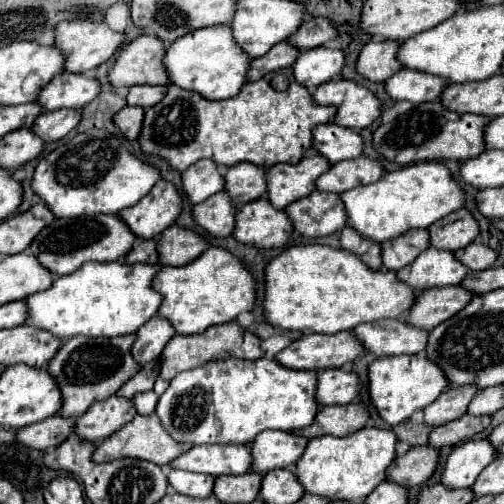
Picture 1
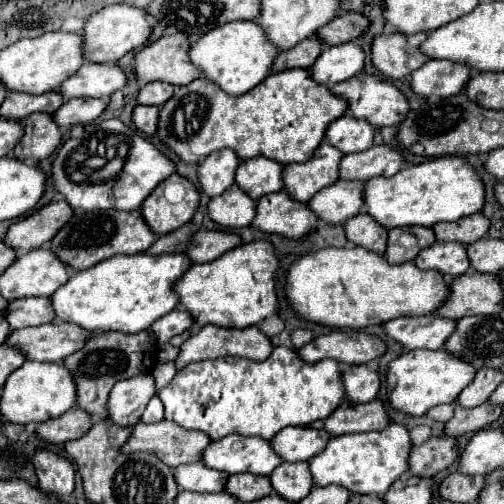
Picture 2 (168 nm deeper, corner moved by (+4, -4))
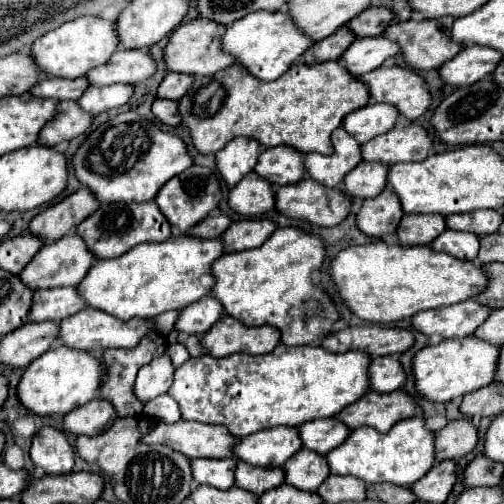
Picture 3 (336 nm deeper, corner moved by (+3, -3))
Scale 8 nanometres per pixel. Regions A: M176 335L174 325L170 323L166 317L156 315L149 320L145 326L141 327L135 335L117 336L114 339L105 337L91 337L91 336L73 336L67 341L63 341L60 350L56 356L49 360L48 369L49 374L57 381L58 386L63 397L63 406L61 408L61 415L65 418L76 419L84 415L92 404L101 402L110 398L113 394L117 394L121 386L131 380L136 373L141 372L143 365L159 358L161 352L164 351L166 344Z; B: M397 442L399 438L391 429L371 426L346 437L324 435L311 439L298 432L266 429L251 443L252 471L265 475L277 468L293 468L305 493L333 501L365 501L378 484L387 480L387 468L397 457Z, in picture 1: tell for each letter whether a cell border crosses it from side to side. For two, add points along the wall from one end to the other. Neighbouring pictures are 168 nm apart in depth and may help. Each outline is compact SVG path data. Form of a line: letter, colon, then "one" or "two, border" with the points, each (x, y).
A: two, border (136, 334), (132, 345), (132, 356), (142, 365)
B: two, border (309, 439), (301, 454), (293, 468)

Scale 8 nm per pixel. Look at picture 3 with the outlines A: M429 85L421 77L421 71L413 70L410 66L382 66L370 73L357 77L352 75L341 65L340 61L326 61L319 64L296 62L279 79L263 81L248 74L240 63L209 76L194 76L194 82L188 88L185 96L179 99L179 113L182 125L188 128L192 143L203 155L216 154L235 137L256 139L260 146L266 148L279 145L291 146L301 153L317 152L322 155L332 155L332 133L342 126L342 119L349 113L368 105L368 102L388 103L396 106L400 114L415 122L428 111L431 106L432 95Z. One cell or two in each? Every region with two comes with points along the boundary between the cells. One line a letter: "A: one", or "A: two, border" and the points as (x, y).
A: two, border (359, 77), (359, 81), (367, 89), (371, 100)

